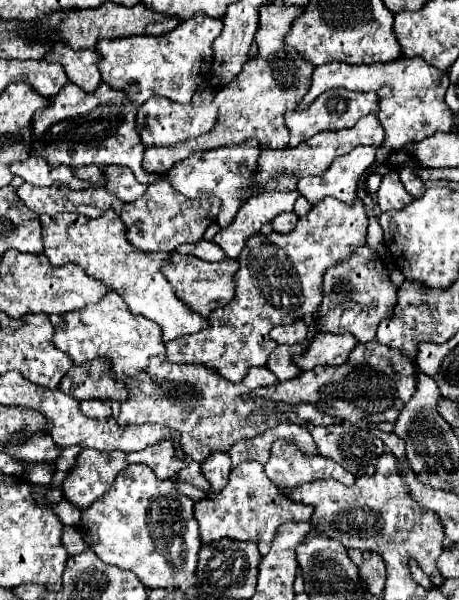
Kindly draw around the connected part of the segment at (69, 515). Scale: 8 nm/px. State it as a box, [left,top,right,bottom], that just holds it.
[57,500,81,526]

